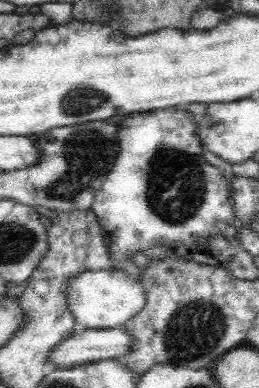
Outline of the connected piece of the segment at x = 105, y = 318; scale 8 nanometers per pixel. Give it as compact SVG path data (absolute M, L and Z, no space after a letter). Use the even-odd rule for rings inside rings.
M85 270L67 282L66 304L74 323L86 329L107 329L123 326L145 305L145 291L135 278L123 271Z

